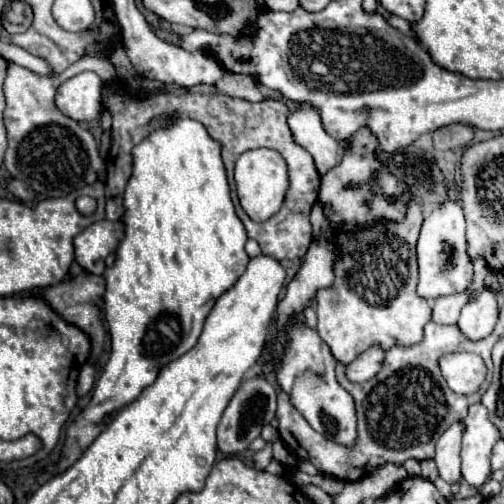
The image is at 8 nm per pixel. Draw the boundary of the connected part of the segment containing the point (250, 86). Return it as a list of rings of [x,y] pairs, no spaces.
[[[224,73],[224,77],[216,83],[216,87],[212,89],[214,93],[224,93],[224,95],[230,95],[230,97],[236,97],[236,99],[246,99],[246,101],[252,101],[252,103],[258,103],[258,101],[264,101],[260,89],[258,89],[258,83],[248,77],[248,75],[236,75],[236,73]]]

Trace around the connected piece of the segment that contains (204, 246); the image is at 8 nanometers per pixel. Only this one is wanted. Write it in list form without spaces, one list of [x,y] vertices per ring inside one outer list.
[[[176,119],[158,127],[132,149],[132,175],[126,185],[124,207],[124,239],[116,249],[114,265],[102,275],[106,281],[104,313],[111,339],[110,359],[94,387],[90,403],[66,429],[66,439],[58,459],[60,471],[68,469],[82,457],[86,447],[108,427],[114,413],[138,399],[140,393],[156,381],[164,365],[196,345],[212,305],[236,283],[250,261],[244,251],[248,239],[246,229],[230,199],[220,143],[194,119]]]

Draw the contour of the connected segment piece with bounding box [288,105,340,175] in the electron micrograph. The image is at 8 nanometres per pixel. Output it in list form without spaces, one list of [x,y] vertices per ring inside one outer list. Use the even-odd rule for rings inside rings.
[[[300,105],[288,117],[288,125],[292,129],[294,141],[314,157],[320,175],[324,175],[340,161],[338,141],[324,131],[318,109],[314,109],[312,105]]]

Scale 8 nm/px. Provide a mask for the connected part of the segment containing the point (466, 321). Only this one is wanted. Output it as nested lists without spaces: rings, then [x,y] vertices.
[[[484,289],[476,301],[466,303],[462,307],[458,329],[462,331],[462,335],[466,335],[466,339],[478,341],[492,333],[496,319],[498,319],[496,293],[492,289]]]

